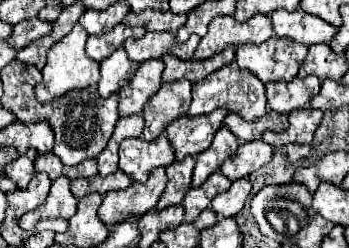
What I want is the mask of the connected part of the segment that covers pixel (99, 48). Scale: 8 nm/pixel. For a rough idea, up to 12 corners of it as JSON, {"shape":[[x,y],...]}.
{"shape":[[116,25],[88,37],[86,53],[94,61],[112,55],[126,39],[140,39],[142,27]]}

